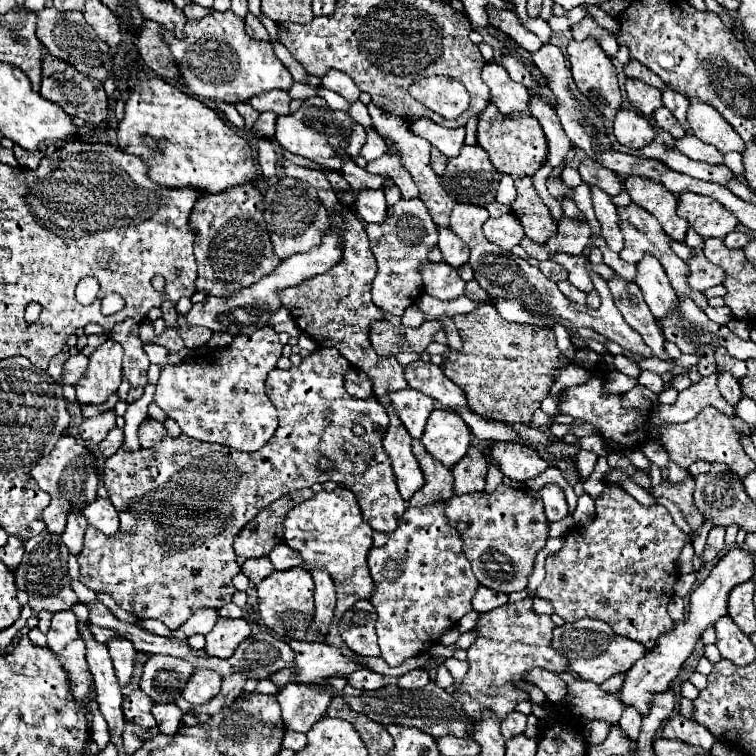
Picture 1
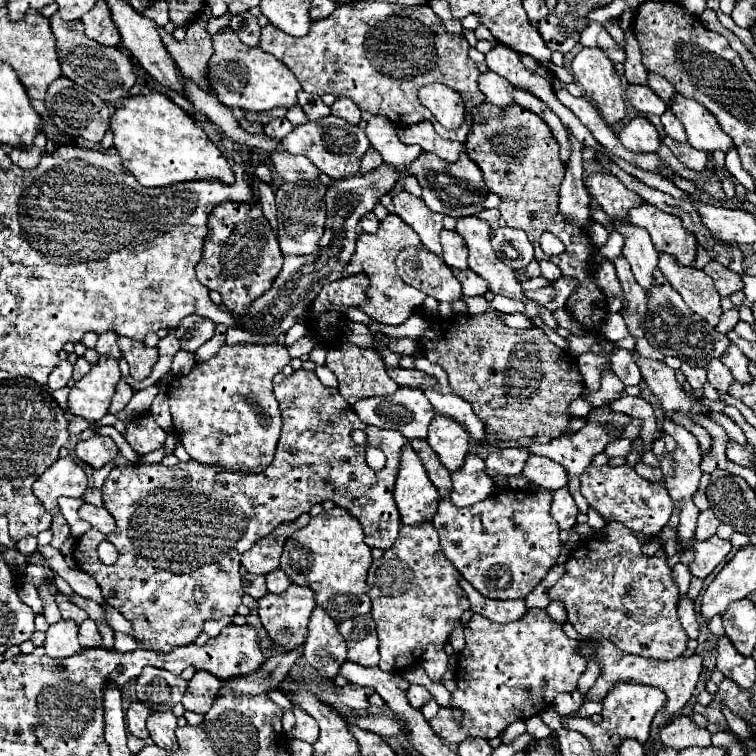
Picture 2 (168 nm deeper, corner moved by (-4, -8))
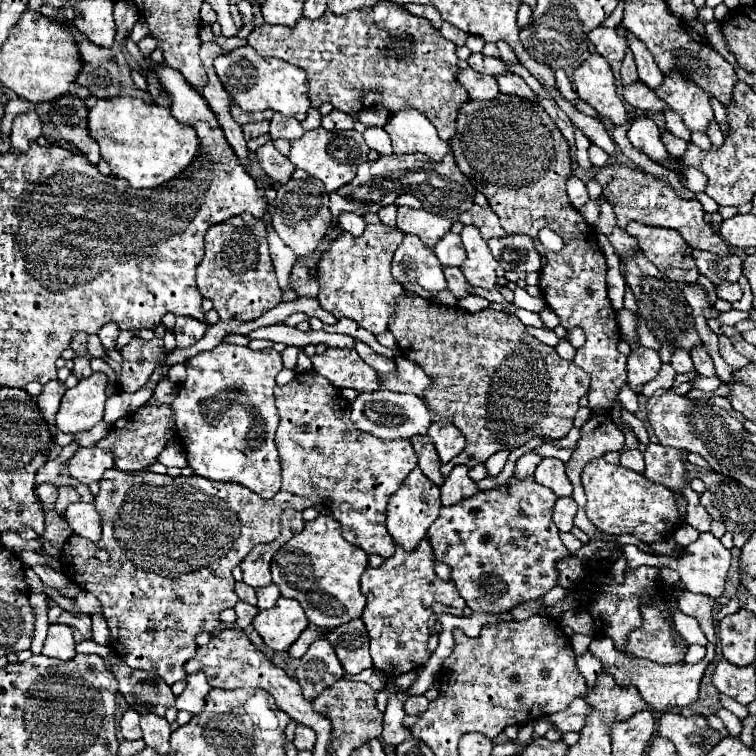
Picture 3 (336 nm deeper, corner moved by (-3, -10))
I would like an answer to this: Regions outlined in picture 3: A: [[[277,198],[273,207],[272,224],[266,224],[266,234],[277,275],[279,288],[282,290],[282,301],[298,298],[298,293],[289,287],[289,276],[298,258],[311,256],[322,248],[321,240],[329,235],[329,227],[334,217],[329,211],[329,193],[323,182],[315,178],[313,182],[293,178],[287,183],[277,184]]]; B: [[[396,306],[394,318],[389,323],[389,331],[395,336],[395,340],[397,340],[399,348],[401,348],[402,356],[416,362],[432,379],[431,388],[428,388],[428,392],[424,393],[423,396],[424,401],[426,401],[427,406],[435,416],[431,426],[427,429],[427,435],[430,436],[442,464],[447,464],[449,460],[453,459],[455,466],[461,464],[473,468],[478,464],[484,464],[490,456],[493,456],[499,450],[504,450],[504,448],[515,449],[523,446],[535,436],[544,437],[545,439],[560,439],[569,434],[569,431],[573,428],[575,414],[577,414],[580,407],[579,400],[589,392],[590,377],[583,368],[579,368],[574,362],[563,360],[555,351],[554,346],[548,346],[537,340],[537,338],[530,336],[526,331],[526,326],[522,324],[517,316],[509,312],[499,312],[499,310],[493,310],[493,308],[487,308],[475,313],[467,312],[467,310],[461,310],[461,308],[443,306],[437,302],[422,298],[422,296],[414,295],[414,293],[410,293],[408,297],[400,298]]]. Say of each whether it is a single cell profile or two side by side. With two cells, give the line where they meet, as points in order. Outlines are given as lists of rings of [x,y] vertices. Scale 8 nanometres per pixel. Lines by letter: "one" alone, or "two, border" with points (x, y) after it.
A: two, border (272, 224), (280, 239), (298, 257)
B: two, border (435, 418), (449, 420), (462, 433), (465, 439), (465, 445), (453, 459)

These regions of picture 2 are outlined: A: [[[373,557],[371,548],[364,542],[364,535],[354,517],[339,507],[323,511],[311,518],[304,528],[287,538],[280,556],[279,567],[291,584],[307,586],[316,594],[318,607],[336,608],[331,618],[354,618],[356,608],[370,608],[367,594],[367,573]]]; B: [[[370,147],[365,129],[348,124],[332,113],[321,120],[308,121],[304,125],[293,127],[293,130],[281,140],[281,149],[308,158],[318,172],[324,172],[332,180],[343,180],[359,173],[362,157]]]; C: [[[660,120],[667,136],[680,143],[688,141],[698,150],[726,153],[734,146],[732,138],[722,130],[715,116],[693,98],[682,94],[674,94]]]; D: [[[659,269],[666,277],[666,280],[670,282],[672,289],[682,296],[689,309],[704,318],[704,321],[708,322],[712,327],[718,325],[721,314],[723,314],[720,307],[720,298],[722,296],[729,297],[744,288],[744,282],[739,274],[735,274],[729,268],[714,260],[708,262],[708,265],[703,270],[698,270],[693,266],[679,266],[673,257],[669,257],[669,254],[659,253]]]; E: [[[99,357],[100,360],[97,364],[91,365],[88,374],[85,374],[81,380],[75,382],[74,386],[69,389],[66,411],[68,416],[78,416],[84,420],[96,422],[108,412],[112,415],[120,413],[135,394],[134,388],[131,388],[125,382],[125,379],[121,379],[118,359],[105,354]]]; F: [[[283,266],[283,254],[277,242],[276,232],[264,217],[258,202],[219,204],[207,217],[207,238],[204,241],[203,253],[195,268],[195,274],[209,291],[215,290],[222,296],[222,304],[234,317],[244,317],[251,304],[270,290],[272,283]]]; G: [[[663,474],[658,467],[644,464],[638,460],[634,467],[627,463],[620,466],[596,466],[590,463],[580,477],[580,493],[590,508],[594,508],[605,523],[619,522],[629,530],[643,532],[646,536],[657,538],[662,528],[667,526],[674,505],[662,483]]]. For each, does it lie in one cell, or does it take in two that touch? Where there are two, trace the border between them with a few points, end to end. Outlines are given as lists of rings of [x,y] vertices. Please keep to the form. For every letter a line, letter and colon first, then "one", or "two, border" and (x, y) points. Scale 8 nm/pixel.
A: one
B: one
C: two, border (669, 106), (672, 113), (683, 126), (687, 140)
D: two, border (702, 270), (712, 279), (715, 290), (721, 296)
E: two, border (120, 378), (113, 391), (108, 406), (109, 411)
F: one
G: two, border (633, 467), (642, 477), (661, 482)

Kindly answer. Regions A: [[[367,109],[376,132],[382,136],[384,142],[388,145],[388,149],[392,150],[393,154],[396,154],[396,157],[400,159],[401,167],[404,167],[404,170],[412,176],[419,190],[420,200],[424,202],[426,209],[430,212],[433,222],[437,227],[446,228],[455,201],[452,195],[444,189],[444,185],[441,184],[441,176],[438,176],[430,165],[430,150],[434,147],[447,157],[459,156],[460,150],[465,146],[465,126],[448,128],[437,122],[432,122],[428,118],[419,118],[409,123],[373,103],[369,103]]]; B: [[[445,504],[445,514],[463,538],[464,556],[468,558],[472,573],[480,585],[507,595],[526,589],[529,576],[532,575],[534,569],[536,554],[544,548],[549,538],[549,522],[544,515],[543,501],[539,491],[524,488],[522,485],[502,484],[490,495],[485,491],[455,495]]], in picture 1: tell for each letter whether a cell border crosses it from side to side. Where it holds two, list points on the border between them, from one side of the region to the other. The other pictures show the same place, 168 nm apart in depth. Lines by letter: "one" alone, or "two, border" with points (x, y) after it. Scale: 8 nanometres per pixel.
A: two, border (409, 123), (408, 128), (412, 132), (425, 138), (433, 146)
B: one

